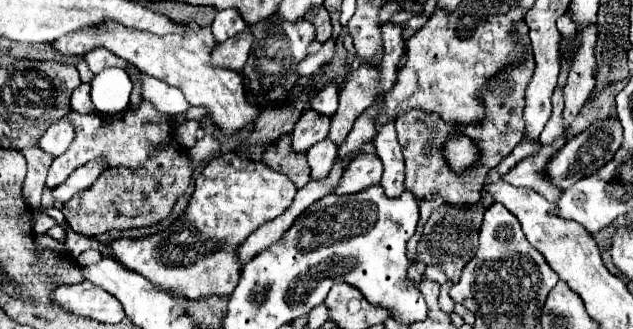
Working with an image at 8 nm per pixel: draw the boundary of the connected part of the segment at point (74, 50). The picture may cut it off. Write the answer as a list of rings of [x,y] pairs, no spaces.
[[[106,22],[106,26],[92,26],[90,30],[76,30],[74,34],[66,34],[58,42],[52,42],[52,48],[64,56],[84,56],[94,48],[106,48],[108,52],[124,58],[126,62],[134,64],[140,72],[146,72],[170,86],[182,90],[184,98],[190,106],[204,106],[212,124],[222,130],[224,134],[236,134],[246,124],[256,120],[258,108],[246,102],[242,74],[226,68],[218,68],[210,62],[210,54],[218,44],[210,26],[200,26],[196,22],[184,22],[186,30],[182,34],[146,34],[140,30],[130,30],[118,26],[116,22]]]

